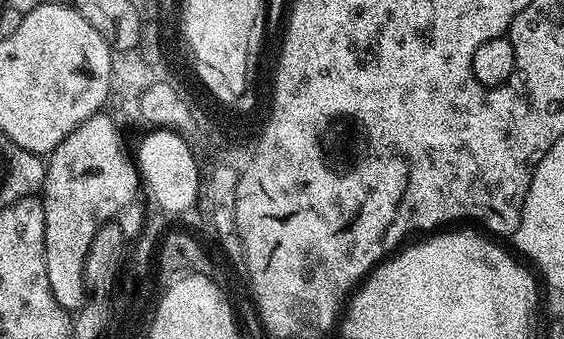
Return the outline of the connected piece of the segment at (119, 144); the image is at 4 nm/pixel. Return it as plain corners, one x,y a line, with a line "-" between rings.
92,114
47,156
45,181
39,197
45,221
47,284
64,310
77,312
86,303
83,288
84,260
98,228
117,217
123,204
138,197
138,165
125,147
121,130
105,115

